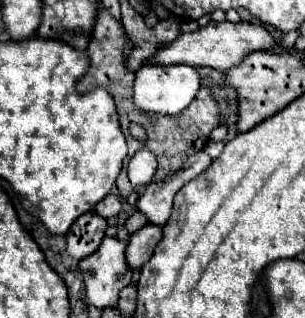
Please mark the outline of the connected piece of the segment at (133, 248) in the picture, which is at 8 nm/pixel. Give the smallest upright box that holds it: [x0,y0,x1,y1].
[126,225,162,271]

